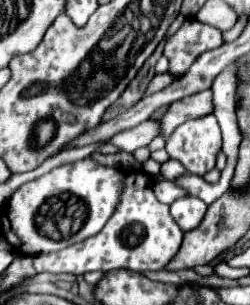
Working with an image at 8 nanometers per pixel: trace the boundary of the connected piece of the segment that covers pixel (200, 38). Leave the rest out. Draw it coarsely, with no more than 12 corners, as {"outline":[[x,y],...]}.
{"outline":[[196,19],[166,41],[168,71],[184,75],[196,55],[222,45],[216,27]]}

